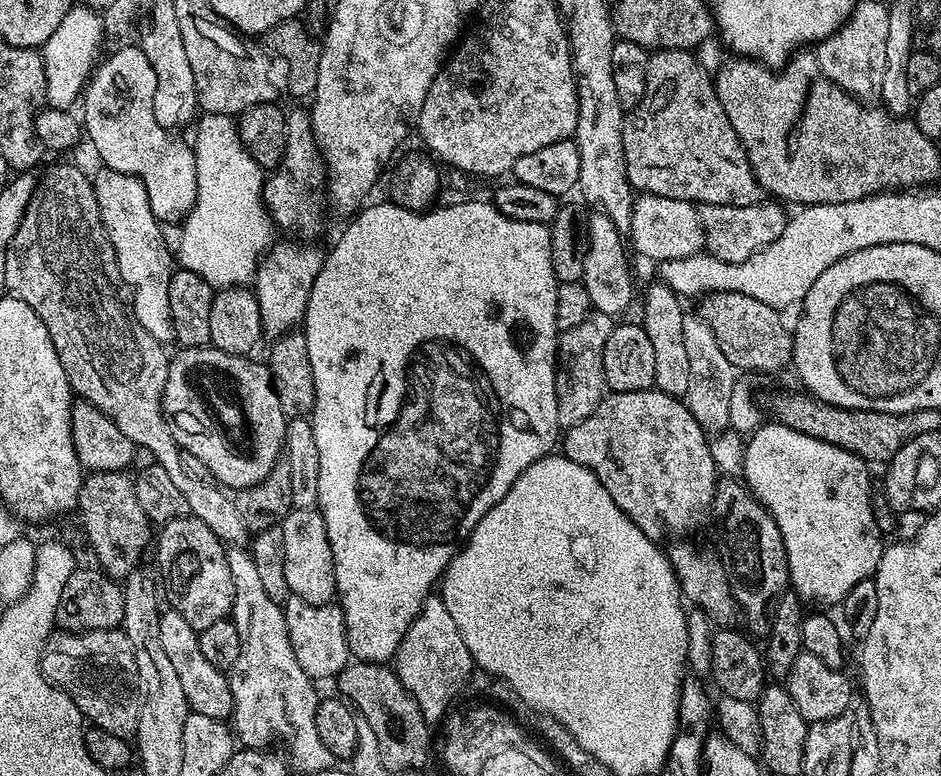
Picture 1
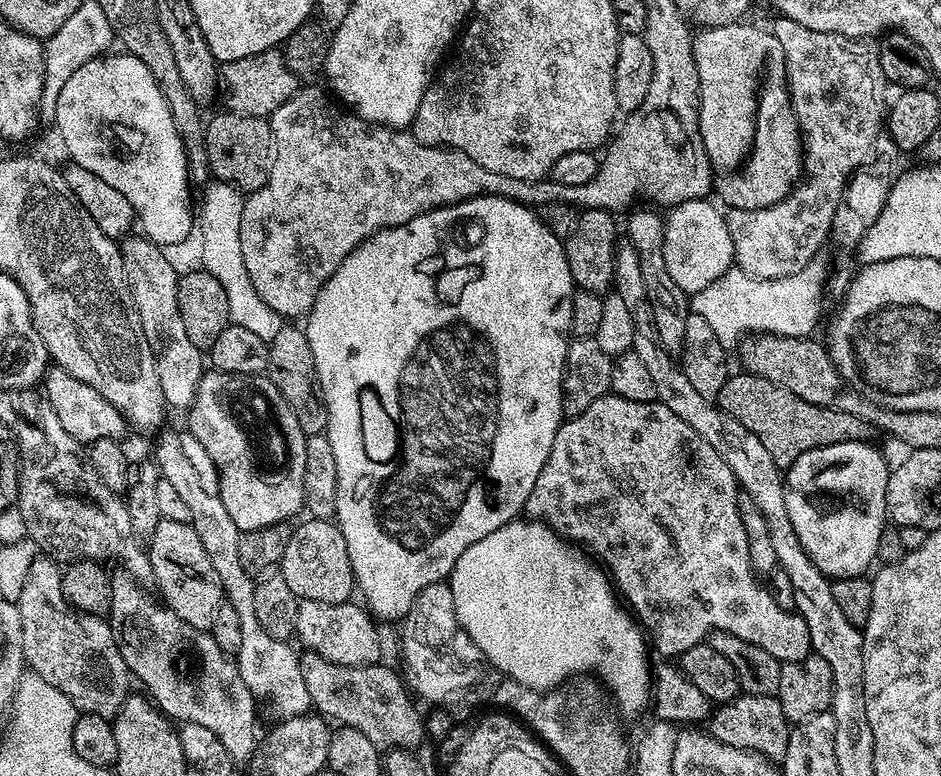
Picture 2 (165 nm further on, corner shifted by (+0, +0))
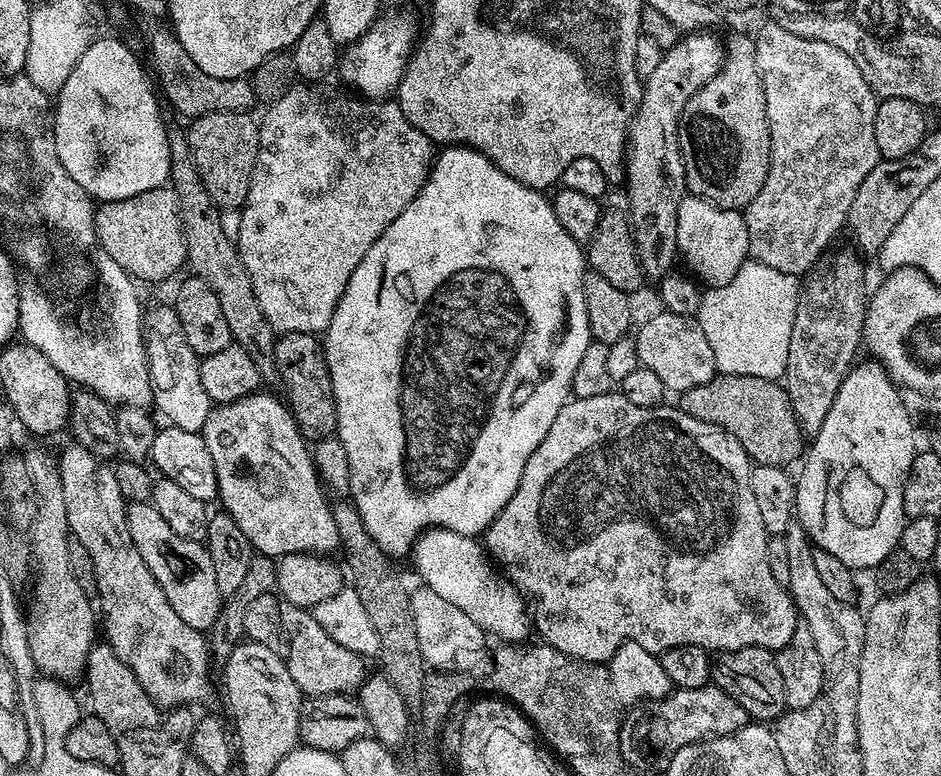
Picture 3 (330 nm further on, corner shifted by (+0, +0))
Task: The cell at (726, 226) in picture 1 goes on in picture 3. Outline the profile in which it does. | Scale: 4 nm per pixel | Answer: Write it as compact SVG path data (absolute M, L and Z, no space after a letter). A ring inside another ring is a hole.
M783 23L768 24L757 36L754 36L756 45L756 65L758 74L762 78L762 90L766 98L766 118L770 130L770 166L766 174L766 182L762 182L762 190L758 190L756 197L743 209L746 230L749 232L749 248L751 259L757 260L759 264L770 266L774 270L782 270L787 276L803 277L812 271L821 259L820 254L824 247L832 240L832 235L839 228L843 229L848 222L848 211L854 202L854 194L858 194L858 186L874 170L874 166L880 163L882 157L878 150L878 144L874 142L874 114L878 103L877 96L872 93L870 86L866 86L866 78L858 71L858 66L842 54L842 50L834 46L826 46L826 42L814 42L810 38L798 38L798 34L790 34Z

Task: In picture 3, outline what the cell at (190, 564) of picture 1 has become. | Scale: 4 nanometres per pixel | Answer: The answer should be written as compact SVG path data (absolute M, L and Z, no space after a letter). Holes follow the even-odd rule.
M151 502L129 503L127 509L130 538L134 538L134 546L138 546L142 562L150 566L150 574L154 574L158 586L162 586L162 594L166 594L170 606L174 606L178 618L182 618L186 626L194 626L194 630L207 633L214 626L222 603L207 547L174 534Z

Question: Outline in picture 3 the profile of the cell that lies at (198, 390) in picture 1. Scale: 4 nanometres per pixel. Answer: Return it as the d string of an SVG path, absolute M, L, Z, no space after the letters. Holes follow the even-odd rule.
M255 392L233 403L215 405L204 423L202 435L210 458L214 458L219 503L224 503L221 504L223 511L238 522L242 534L246 534L261 556L279 558L295 552L332 554L335 548L337 551L341 547L338 526L334 526L332 504L324 497L325 489L316 472L309 441L300 433L291 409L281 399L262 393Z

